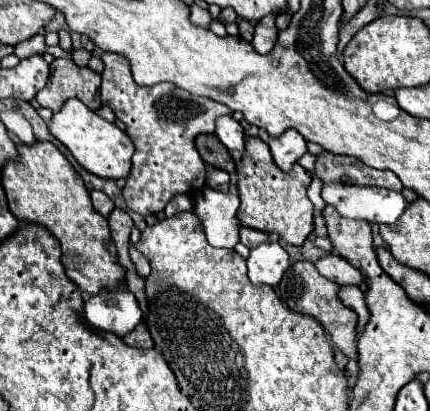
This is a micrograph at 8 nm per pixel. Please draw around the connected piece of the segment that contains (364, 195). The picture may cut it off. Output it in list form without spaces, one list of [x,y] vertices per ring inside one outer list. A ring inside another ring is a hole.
[[[324,184],[322,198],[346,218],[360,218],[366,222],[394,224],[406,208],[402,192],[380,186],[348,186]]]

